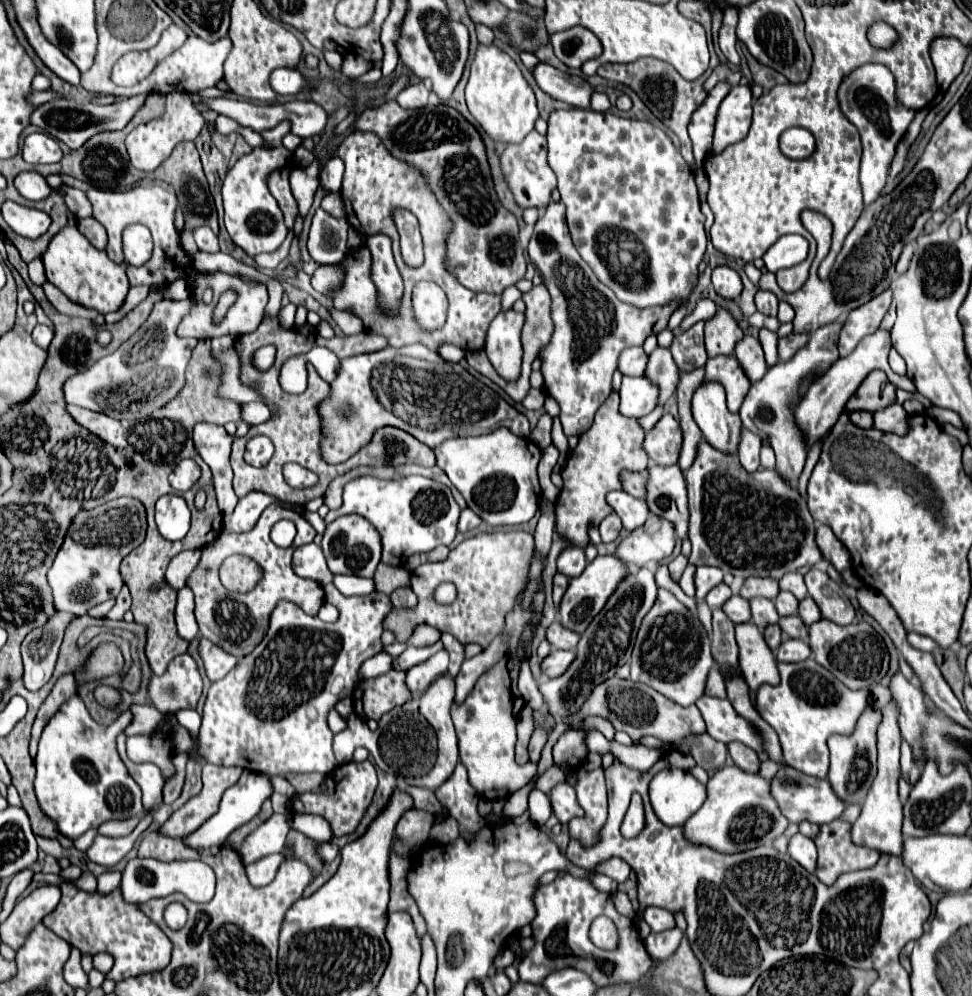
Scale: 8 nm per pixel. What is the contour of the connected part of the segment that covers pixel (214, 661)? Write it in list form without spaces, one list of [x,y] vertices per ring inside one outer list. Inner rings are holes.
[[[200,639],[198,645],[198,653],[204,661],[204,669],[206,669],[206,677],[210,681],[222,679],[234,665],[236,665],[236,657],[232,657],[230,653],[222,651],[218,645],[212,645],[212,641],[208,639]]]

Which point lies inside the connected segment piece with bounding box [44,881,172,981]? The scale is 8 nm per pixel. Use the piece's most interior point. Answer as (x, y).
(94, 923)

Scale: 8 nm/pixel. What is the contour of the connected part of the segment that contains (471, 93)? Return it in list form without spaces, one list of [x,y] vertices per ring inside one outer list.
[[[496,45],[478,47],[466,85],[466,105],[482,131],[496,143],[522,143],[524,137],[534,129],[534,123],[538,119],[538,107],[532,87],[522,77],[514,59],[500,51]]]

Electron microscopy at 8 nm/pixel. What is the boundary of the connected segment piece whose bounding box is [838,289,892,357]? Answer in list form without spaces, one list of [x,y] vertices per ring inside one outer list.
[[[888,289],[880,297],[868,301],[866,305],[854,309],[848,315],[848,319],[844,321],[842,333],[840,333],[840,343],[838,343],[840,357],[850,355],[862,337],[874,333],[880,327],[880,321],[890,307],[890,299],[892,299],[892,293]]]

